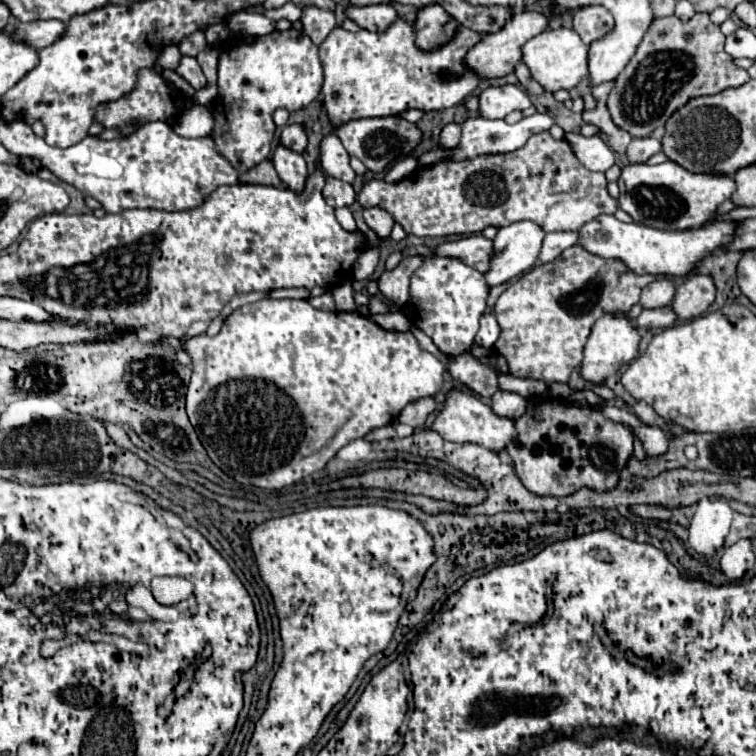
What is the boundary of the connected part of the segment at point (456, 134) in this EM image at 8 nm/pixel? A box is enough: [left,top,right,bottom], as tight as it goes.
[439,123,461,147]

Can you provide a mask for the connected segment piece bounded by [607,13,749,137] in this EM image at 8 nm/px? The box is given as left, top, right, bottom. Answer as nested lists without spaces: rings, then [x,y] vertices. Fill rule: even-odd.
[[[695,13],[687,23],[675,15],[653,21],[633,59],[615,79],[613,93],[607,99],[613,123],[631,137],[649,137],[691,97],[711,95],[747,83],[749,73],[735,67],[733,57],[723,49],[723,41],[725,35],[709,21],[707,13]]]

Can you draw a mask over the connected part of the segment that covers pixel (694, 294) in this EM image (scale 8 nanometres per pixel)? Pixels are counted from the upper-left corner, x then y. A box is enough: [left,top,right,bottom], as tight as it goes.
[671,275,715,321]

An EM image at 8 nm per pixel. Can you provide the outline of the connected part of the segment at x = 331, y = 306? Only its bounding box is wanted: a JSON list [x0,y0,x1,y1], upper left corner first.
[309,291,335,311]

